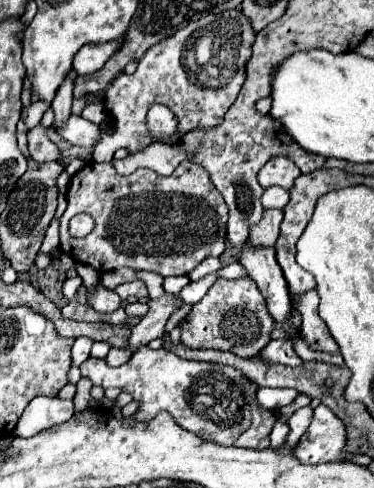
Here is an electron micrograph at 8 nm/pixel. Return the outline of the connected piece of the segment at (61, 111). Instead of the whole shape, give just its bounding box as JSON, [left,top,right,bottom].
[52,70,76,132]

